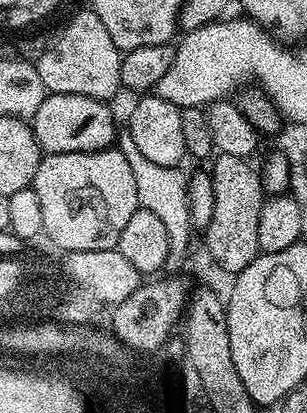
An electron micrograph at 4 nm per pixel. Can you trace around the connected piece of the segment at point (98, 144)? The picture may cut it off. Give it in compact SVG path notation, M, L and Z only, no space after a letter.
M48 94L41 100L33 119L35 138L43 154L61 152L97 152L106 150L116 141L117 125L106 101L89 96Z

